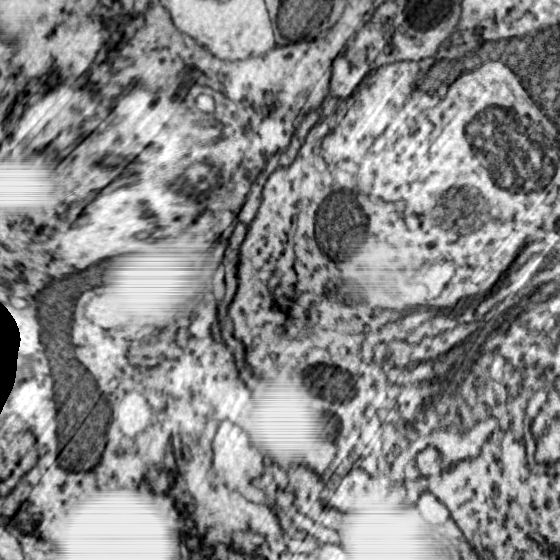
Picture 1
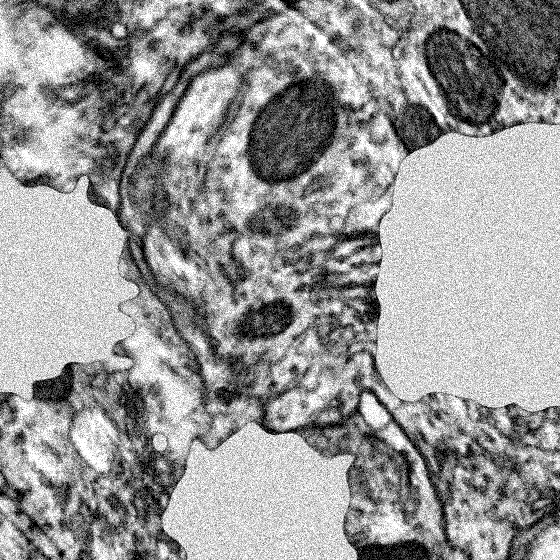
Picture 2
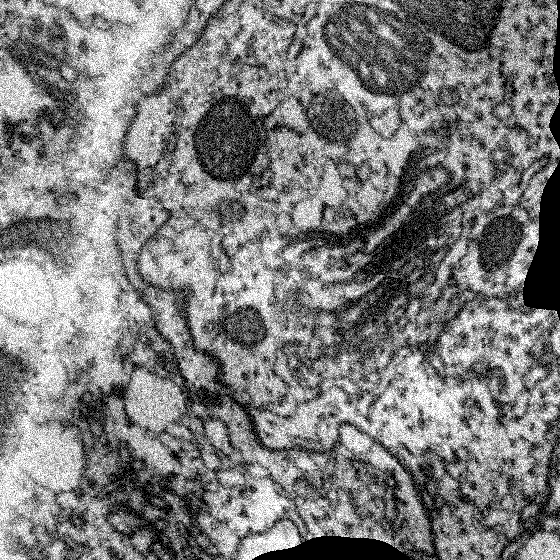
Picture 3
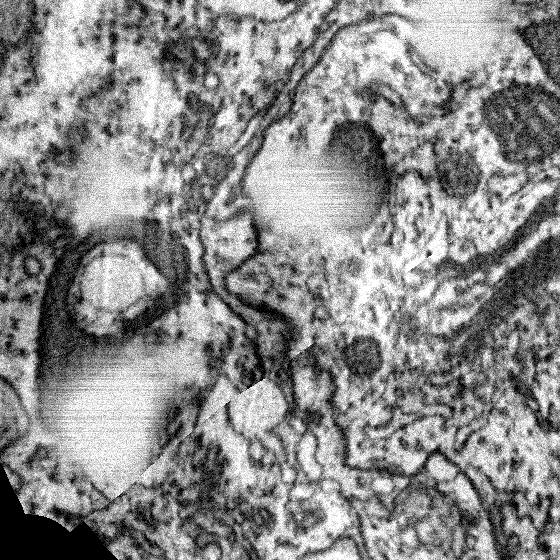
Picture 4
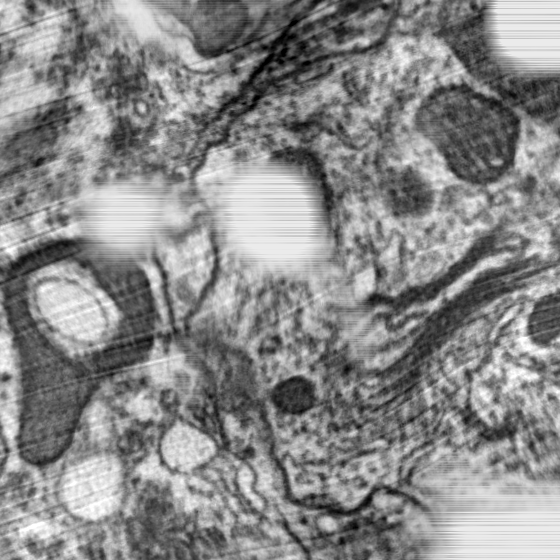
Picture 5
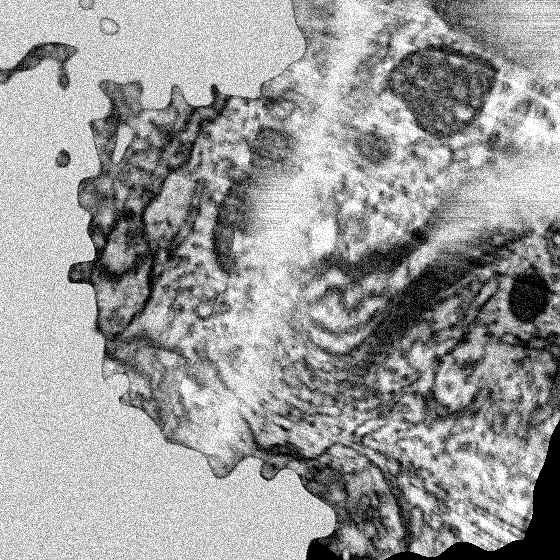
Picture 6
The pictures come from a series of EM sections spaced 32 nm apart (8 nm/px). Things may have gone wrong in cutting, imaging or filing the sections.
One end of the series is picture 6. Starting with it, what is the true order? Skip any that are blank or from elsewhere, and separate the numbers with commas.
6, 5, 4, 3, 2, 1

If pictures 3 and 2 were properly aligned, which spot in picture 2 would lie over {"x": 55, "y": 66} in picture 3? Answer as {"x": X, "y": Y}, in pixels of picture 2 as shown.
{"x": 107, "y": 25}

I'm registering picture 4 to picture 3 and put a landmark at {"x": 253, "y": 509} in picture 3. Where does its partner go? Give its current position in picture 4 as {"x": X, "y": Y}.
{"x": 314, "y": 526}

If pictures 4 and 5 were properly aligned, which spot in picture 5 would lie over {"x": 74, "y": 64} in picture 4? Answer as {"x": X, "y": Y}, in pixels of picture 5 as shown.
{"x": 24, "y": 101}

